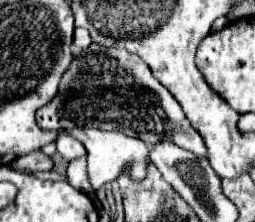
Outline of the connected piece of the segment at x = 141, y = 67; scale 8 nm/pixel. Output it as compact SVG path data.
M92 44L88 52L76 56L68 72L62 76L56 98L36 112L36 122L42 130L74 126L118 130L132 138L140 138L148 146L160 140L170 140L196 156L206 156L206 146L200 134L190 126L176 98L152 76L140 56L122 48Z

